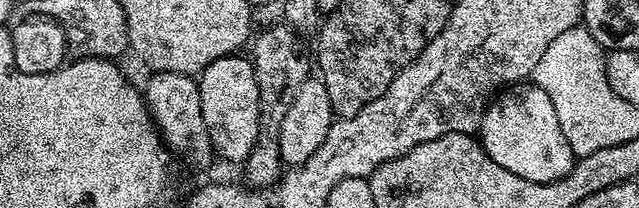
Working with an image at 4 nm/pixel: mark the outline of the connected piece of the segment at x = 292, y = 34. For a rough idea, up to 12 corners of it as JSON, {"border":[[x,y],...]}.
{"border":[[285,24],[251,43],[260,127],[242,169],[249,187],[282,173],[279,126],[310,58]]}

